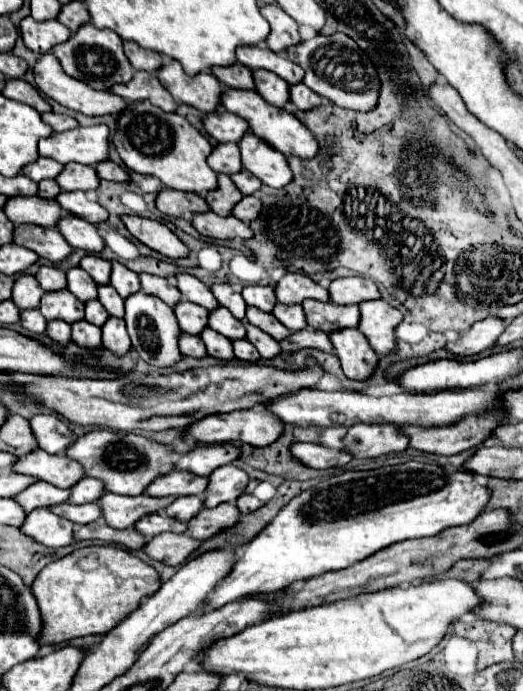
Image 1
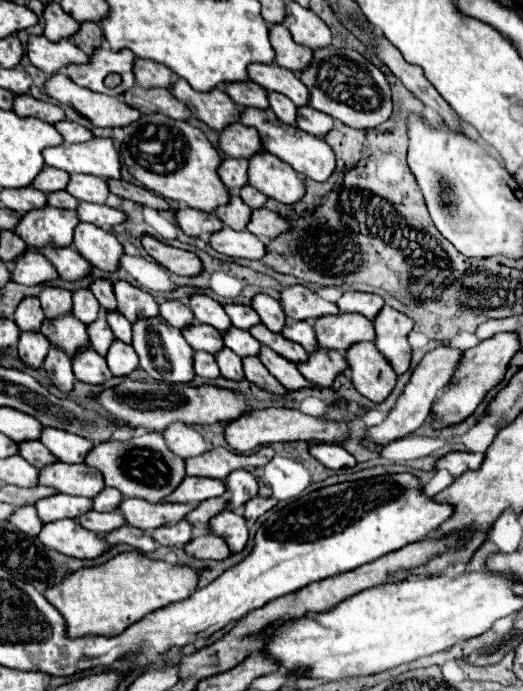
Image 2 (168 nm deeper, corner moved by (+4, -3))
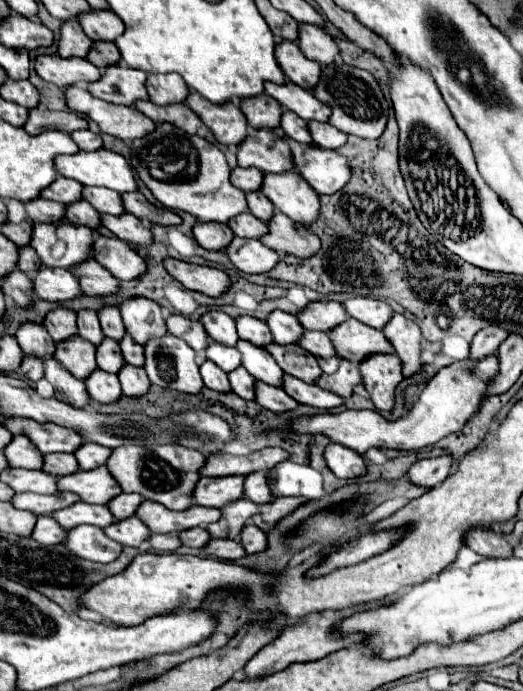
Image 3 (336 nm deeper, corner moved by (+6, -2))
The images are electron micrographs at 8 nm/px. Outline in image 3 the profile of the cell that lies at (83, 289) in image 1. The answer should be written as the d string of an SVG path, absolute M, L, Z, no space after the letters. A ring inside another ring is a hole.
M80 310L78 312L78 334L92 344L100 344L102 330L98 322L98 314L94 310Z

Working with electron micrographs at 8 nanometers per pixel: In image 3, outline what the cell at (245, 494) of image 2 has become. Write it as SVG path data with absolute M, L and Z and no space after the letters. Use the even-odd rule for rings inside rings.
M252 472L244 478L244 496L248 500L254 500L256 504L266 504L272 500L264 472Z

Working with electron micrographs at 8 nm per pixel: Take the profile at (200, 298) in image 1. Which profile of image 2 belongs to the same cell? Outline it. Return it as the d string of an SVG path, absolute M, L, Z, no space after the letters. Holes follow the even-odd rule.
M192 295L190 297L190 309L192 309L198 323L212 325L220 333L226 333L232 327L232 321L226 315L224 307L206 295Z

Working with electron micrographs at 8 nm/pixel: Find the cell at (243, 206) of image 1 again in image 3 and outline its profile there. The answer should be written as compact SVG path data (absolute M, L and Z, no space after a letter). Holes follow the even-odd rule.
M276 212L268 222L270 232L262 236L262 244L276 250L278 254L294 254L298 258L308 258L318 252L320 238L312 234L306 226L294 224L286 214Z

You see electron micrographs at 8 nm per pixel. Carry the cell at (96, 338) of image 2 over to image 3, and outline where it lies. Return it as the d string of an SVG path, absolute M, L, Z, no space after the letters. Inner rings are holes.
M104 336L102 344L98 344L98 348L96 348L96 360L98 360L98 368L116 374L120 370L120 366L124 364L118 342Z

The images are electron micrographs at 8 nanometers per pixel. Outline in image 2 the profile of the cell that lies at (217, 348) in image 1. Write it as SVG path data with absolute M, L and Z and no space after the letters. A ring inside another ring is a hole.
M224 347L224 351L220 351L220 355L216 355L216 361L222 371L222 377L232 379L232 381L244 379L244 369L240 365L240 357L236 357L234 353L228 353L228 347Z

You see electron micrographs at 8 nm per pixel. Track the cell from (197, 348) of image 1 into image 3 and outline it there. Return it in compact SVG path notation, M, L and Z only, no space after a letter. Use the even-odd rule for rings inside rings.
M206 360L200 366L200 374L202 374L202 380L204 380L204 386L206 388L218 390L218 392L230 392L230 384L228 384L226 372L222 372L214 362Z

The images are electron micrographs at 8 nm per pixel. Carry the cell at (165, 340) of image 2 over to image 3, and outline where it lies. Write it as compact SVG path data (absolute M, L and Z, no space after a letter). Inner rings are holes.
M170 332L160 338L150 338L144 344L144 352L144 370L152 384L190 394L200 392L200 388L204 386L194 350Z

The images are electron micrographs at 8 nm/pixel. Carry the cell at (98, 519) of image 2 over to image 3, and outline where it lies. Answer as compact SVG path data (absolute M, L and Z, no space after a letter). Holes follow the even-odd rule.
M130 516L126 520L116 520L112 526L102 528L102 532L106 532L108 538L124 546L140 546L150 536L150 530L136 516Z

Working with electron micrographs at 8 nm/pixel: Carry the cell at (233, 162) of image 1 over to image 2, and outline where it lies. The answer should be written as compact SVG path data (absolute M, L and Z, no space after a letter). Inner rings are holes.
M226 159L218 173L228 189L242 189L248 185L248 159Z

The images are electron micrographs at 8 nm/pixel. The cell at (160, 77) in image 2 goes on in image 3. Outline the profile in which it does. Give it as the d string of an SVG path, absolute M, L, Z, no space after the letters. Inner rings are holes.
M150 74L146 78L146 90L150 92L150 100L154 104L172 104L172 102L184 102L188 96L188 88L186 82L182 80L182 76L174 76L172 74Z

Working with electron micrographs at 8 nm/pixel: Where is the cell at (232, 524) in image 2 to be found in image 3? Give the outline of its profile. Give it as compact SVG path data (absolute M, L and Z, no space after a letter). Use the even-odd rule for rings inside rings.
M248 524L240 532L240 544L244 546L244 550L248 554L254 554L254 552L260 552L266 548L266 536L260 528L256 528L254 524Z

